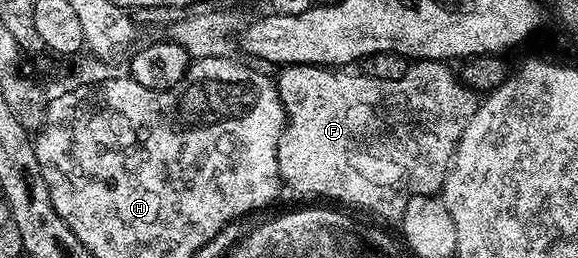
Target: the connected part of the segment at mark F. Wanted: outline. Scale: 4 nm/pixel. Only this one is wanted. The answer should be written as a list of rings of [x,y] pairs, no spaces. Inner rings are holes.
[[[422,60],[413,62],[406,67],[403,78],[398,80],[376,80],[364,74],[352,76],[349,70],[334,70],[329,66],[318,66],[315,64],[291,64],[280,69],[281,77],[276,77],[275,83],[277,92],[281,95],[281,101],[285,104],[287,119],[285,129],[279,142],[279,170],[282,181],[289,184],[297,192],[314,192],[317,196],[326,196],[326,201],[342,200],[345,204],[354,204],[357,208],[366,208],[369,212],[374,212],[377,216],[382,216],[385,220],[400,221],[401,211],[405,208],[411,196],[421,193],[433,194],[445,183],[445,168],[449,165],[450,158],[453,157],[453,147],[457,144],[457,139],[463,134],[467,122],[475,114],[479,103],[479,96],[474,89],[466,86],[455,72],[452,72],[448,63],[440,60]],[[449,86],[450,90],[457,96],[444,96],[439,92],[440,88]]]

